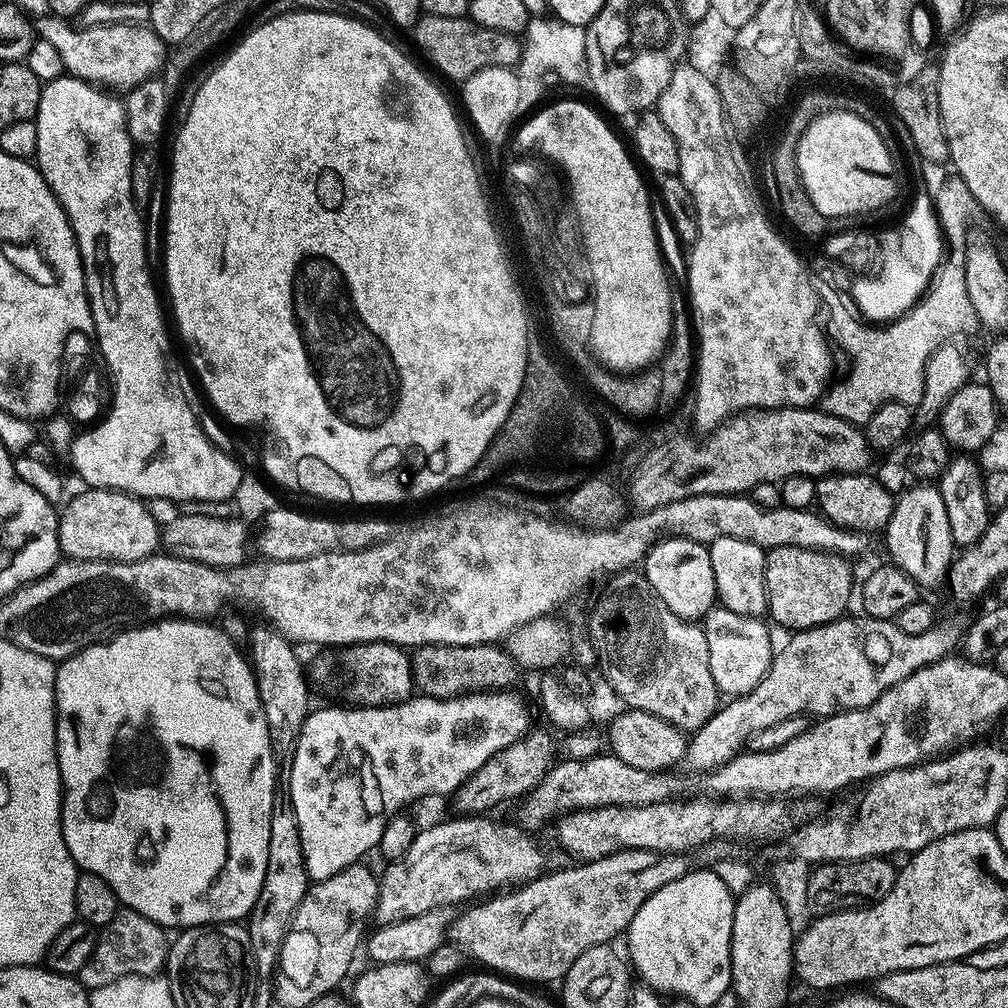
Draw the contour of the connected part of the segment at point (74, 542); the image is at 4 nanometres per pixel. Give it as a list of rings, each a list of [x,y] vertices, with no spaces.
[[[89,487],[80,492],[58,516],[58,548],[69,560],[114,560],[134,562],[153,555],[162,544],[161,525],[151,516],[147,503],[126,492],[114,492],[110,488]]]

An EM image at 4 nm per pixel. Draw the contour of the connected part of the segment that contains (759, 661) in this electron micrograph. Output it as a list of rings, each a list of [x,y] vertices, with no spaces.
[[[713,606],[702,618],[706,646],[710,650],[710,674],[716,683],[717,693],[724,695],[725,692],[728,698],[744,696],[762,682],[774,655],[772,636],[764,622],[754,616],[734,614],[734,610],[723,606]]]

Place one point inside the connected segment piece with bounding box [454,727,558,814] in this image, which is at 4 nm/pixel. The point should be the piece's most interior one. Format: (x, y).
(516, 770)

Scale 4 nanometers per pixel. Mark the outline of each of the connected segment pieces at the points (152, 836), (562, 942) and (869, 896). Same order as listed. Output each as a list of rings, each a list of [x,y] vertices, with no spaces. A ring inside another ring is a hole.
[[[160,618],[155,622],[144,622],[139,626],[123,629],[115,636],[99,643],[92,644],[82,649],[74,656],[69,656],[56,670],[56,753],[58,754],[58,766],[60,767],[60,786],[62,789],[62,803],[60,806],[60,835],[62,842],[68,848],[68,855],[77,866],[77,869],[98,874],[98,878],[105,880],[114,890],[117,901],[122,902],[123,907],[147,916],[149,920],[159,924],[161,929],[199,928],[205,924],[226,924],[240,922],[251,912],[256,904],[258,894],[262,890],[262,882],[266,878],[266,858],[270,850],[270,818],[274,806],[274,779],[269,778],[275,773],[274,758],[270,750],[270,730],[266,726],[266,714],[258,694],[256,685],[256,673],[252,665],[246,659],[245,653],[238,649],[237,641],[233,640],[223,627],[212,625],[200,618]]]
[[[625,848],[598,860],[577,863],[577,868],[549,871],[515,890],[473,903],[469,907],[473,908],[465,916],[457,920],[455,917],[449,923],[447,939],[464,956],[480,960],[485,952],[484,964],[488,967],[485,969],[493,973],[520,982],[563,981],[570,966],[574,966],[582,953],[596,944],[612,942],[619,932],[620,935],[627,933],[628,923],[634,914],[638,914],[642,902],[646,902],[650,894],[666,886],[666,882],[676,882],[690,871],[686,857],[684,852]],[[479,916],[484,916],[488,925],[476,924]]]
[[[878,856],[840,863],[817,863],[809,874],[809,906],[813,917],[848,912],[851,908],[867,908],[886,898],[886,894],[894,890],[898,875],[897,865],[891,862],[891,859]]]

